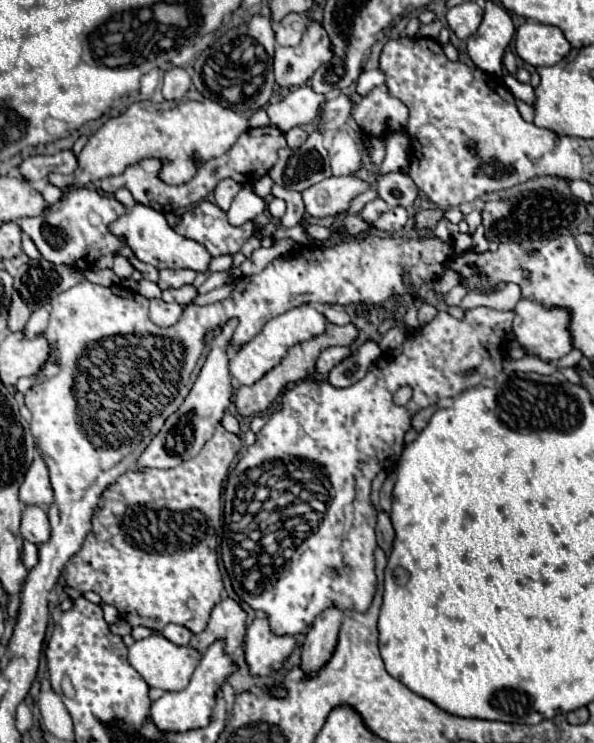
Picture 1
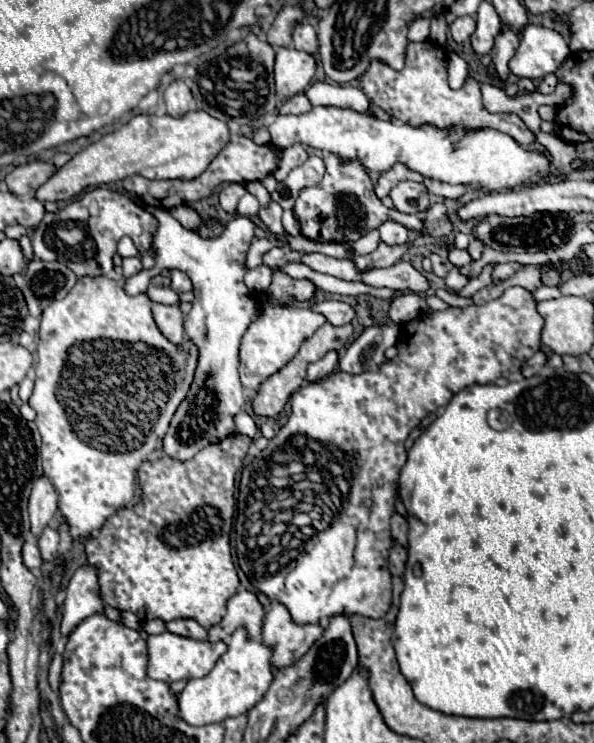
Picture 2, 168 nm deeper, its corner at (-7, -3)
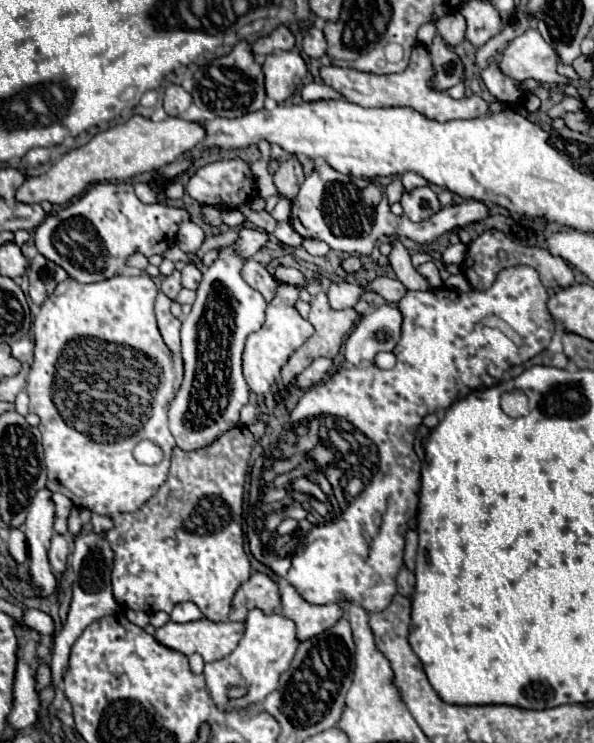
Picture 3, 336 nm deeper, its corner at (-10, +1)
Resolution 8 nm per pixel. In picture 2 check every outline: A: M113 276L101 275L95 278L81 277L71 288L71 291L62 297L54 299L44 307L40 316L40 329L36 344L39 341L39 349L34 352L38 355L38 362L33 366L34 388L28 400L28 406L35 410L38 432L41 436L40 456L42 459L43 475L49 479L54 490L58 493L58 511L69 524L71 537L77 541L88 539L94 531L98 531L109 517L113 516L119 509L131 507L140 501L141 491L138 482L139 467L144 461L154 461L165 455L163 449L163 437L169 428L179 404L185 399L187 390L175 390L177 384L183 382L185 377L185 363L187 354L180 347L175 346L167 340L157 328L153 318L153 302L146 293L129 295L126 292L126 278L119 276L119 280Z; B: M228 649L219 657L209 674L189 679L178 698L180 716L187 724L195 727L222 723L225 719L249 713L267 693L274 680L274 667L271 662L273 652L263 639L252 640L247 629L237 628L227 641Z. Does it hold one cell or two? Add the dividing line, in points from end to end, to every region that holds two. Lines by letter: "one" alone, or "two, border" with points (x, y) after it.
A: one
B: one

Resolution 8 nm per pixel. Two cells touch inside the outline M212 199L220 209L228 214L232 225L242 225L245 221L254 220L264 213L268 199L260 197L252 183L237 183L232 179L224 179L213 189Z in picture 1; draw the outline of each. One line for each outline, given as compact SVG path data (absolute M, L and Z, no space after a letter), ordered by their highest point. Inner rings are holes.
M224 179L223 181L219 181L216 184L216 188L213 189L212 199L220 209L224 210L224 212L228 212L228 209L232 206L232 200L240 191L241 183L237 183L237 181L233 181L232 179Z
M252 183L241 184L240 191L232 200L232 206L228 209L228 221L232 225L242 225L245 221L254 220L264 213L268 199L260 197Z

